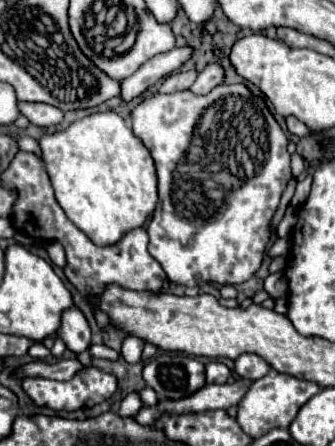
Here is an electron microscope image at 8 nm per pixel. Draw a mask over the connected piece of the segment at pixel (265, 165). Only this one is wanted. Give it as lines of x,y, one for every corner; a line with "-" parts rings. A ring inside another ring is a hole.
221,84
205,96
195,96
189,90
171,94
157,92
133,108
131,120
133,132
147,146
157,168
161,205
156,208
163,208
166,213
155,210
147,232
149,252
163,266
167,278
183,286
201,286
205,282
239,284
249,280
261,266
265,246
271,238
269,220
291,180
287,136
265,102
253,96
245,84
-
166,214
172,214
172,221
165,220

